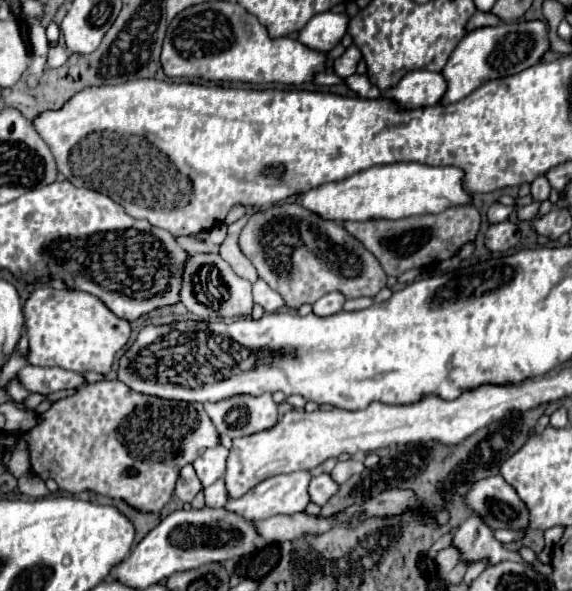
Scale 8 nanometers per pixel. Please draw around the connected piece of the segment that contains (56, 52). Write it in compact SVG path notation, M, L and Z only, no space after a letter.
M51 45L49 51L47 51L47 67L49 69L55 69L55 67L61 67L65 61L69 59L69 51L63 47L63 45Z

